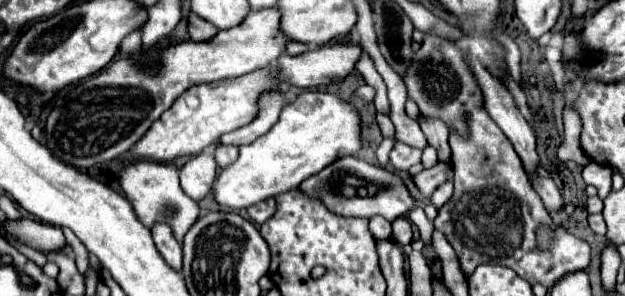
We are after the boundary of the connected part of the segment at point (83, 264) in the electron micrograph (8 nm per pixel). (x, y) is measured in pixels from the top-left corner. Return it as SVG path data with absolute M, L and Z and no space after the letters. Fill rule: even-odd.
M62 228L67 243L72 247L72 256L75 259L77 268L81 273L89 269L89 253L81 241L69 228Z

